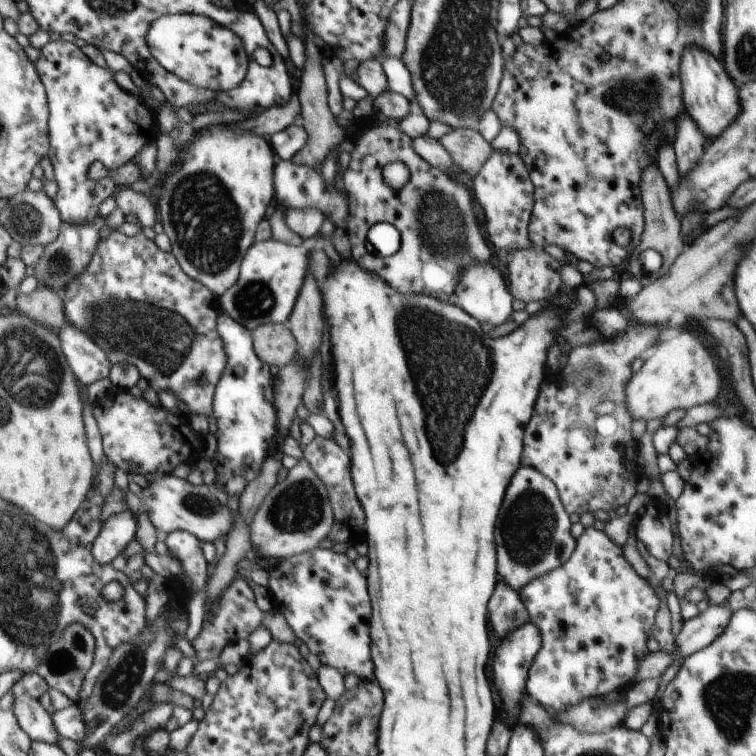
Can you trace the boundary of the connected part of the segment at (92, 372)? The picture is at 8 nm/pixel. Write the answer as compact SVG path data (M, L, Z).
M67 322L59 336L73 373L83 385L91 386L111 375L111 358L107 358L107 352L91 338L91 334L85 334L85 330Z

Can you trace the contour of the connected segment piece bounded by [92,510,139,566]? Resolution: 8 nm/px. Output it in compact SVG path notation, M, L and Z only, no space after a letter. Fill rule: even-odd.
M125 510L106 520L102 532L97 536L93 546L93 558L97 564L109 565L117 556L125 552L125 548L137 536L137 515Z

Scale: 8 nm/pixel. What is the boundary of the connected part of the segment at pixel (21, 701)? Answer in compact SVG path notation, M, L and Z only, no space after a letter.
M24 673L12 687L14 711L21 728L35 742L59 744L60 731L57 730L53 714L41 704L41 696L47 692L48 680L42 675Z

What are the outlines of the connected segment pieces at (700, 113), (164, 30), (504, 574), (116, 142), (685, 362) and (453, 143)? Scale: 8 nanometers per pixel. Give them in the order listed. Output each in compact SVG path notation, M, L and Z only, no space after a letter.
M685 46L679 58L678 75L685 88L685 112L697 124L706 138L718 138L740 116L739 88L735 86L723 66L701 46Z
M167 14L153 22L148 44L153 56L167 71L191 82L193 87L221 92L240 84L246 74L248 58L239 36L205 16Z
M520 466L513 472L495 520L497 574L511 590L519 593L533 578L561 566L573 553L575 540L569 534L569 518L559 501L557 490L537 470Z
M73 38L49 42L42 49L36 68L48 92L48 156L58 185L53 202L67 224L93 224L99 217L99 206L117 190L117 182L113 176L97 182L91 180L91 163L100 162L113 174L132 162L147 144L158 142L162 136L157 120L159 112L145 104L141 97L123 90L115 82L115 72L91 62Z
M689 332L656 345L655 352L643 362L638 372L626 383L625 406L631 419L653 420L661 418L671 410L689 408L697 404L711 403L719 392L719 376L707 350Z
M451 129L438 142L447 150L453 164L468 175L478 174L481 166L488 161L489 154L492 154L491 143L477 129Z

